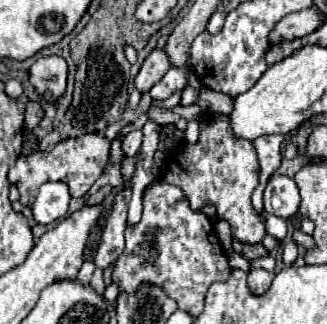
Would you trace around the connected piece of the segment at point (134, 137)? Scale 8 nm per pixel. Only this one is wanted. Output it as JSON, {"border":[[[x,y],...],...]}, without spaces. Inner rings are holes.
{"border":[[[132,130],[132,132],[124,138],[124,144],[122,144],[124,154],[126,154],[126,156],[136,154],[136,152],[140,150],[140,146],[142,146],[142,138],[144,138],[142,130]]]}

